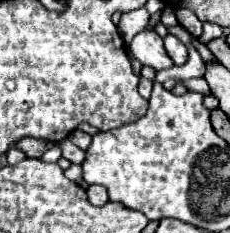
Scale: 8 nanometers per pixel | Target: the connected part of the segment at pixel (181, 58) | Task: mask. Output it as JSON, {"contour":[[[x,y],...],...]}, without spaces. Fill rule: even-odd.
{"contour":[[[168,33],[164,37],[164,47],[166,47],[166,53],[170,55],[170,59],[174,61],[174,65],[184,65],[188,61],[188,49],[178,37]]]}

